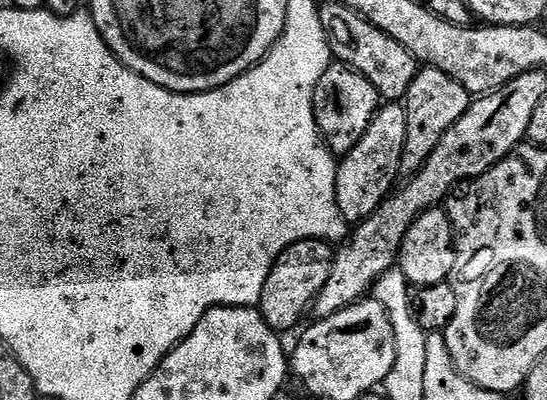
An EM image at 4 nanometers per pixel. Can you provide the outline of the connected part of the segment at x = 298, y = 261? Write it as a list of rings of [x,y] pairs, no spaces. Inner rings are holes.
[[[303,239],[290,245],[278,257],[270,277],[266,277],[266,285],[262,285],[262,297],[258,304],[261,317],[272,331],[285,333],[284,331],[297,330],[296,322],[299,321],[300,314],[311,308],[322,285],[326,283],[326,277],[330,277],[333,254],[333,248],[325,240]]]

